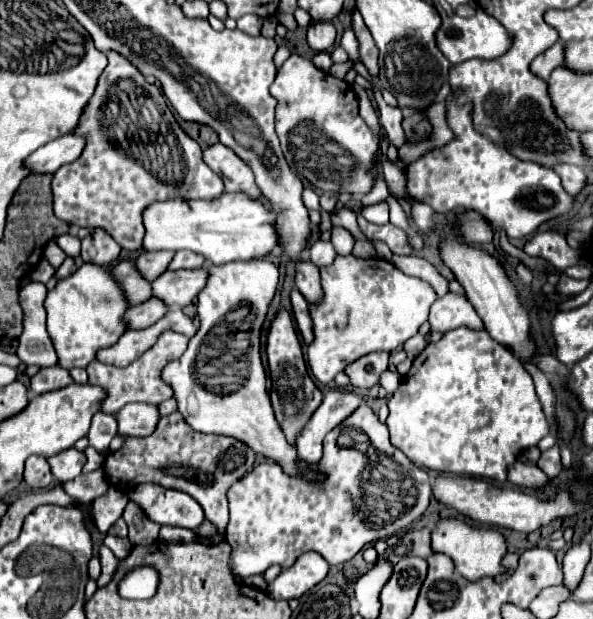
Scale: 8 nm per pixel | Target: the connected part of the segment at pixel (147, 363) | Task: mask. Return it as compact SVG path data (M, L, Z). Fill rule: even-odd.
M163 332L163 336L159 336L157 344L153 348L149 348L147 354L143 354L141 358L137 358L133 364L129 364L125 368L107 366L107 364L103 364L99 360L93 360L87 366L89 382L107 390L107 402L103 402L101 410L107 412L107 414L117 414L125 404L131 404L131 402L161 404L167 398L171 398L173 390L171 390L169 384L163 382L161 370L165 368L165 364L169 364L171 360L177 360L187 350L187 342L189 342L189 338L185 338L185 336L179 336L175 332Z

